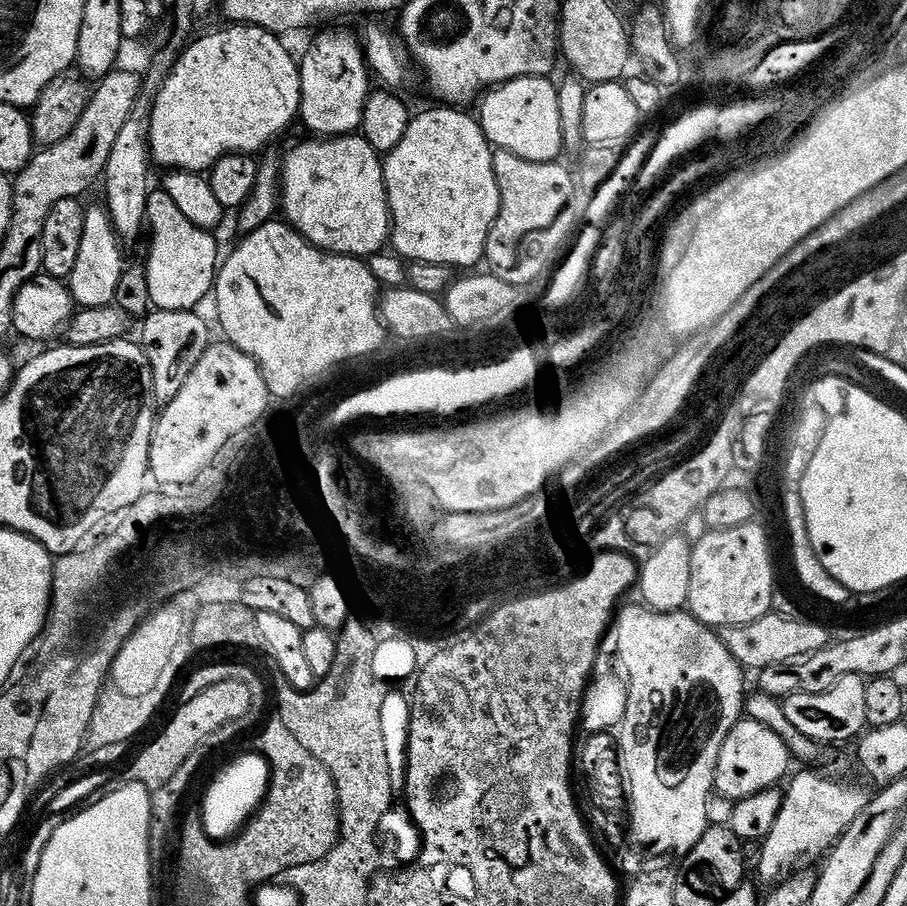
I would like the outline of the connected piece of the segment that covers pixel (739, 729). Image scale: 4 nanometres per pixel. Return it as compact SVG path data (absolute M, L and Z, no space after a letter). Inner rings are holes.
M741 718L736 721L730 734L726 734L722 750L718 750L715 791L729 796L729 801L738 801L743 796L749 796L763 788L779 785L781 783L779 780L785 779L784 771L787 770L788 763L790 763L788 748L782 742L782 738L774 734L774 730L753 720Z

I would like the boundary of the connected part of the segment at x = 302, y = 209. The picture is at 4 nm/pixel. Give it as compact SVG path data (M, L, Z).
M361 134L307 139L294 145L289 152L285 151L282 156L279 211L283 219L316 248L322 248L326 252L338 252L341 256L373 256L390 240L388 195L381 157Z

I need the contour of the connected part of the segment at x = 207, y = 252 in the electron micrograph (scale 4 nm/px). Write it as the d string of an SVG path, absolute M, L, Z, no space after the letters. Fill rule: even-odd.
M162 190L149 191L146 210L144 211L147 231L152 231L148 240L148 261L142 264L146 274L146 286L150 289L150 305L153 309L162 310L192 310L204 295L211 293L214 288L218 255L216 256L216 240L207 228L194 226L178 206L174 206L174 198Z

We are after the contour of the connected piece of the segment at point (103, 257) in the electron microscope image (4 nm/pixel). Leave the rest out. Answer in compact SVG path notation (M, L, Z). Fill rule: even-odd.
M85 207L82 222L82 239L78 245L78 259L74 261L74 270L66 278L68 292L79 307L106 306L114 301L114 286L118 286L118 278L124 273L126 261L120 254L122 245L103 207Z

